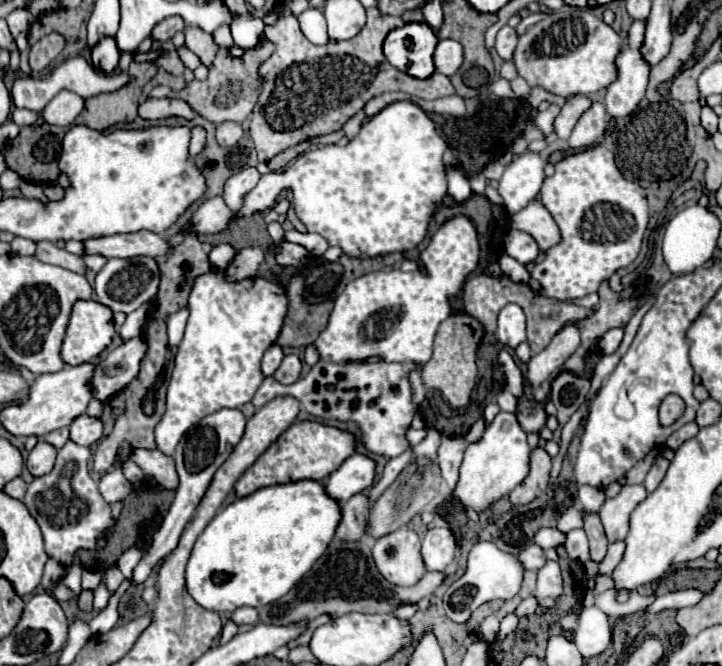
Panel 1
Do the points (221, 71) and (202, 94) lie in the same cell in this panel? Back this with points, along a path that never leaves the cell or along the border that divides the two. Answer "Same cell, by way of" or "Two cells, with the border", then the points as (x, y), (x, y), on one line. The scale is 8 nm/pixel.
Same cell, by way of (207, 96)

